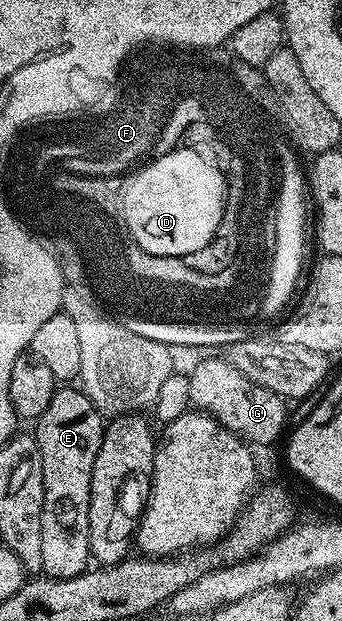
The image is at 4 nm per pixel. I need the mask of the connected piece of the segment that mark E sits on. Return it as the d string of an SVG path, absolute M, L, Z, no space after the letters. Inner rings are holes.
M62 386L55 391L52 402L48 402L48 410L40 414L35 428L38 429L33 429L32 435L40 446L40 466L44 474L44 510L40 518L40 539L44 557L42 572L51 580L76 578L92 564L88 542L88 502L92 490L92 466L100 450L104 417L81 387Z

